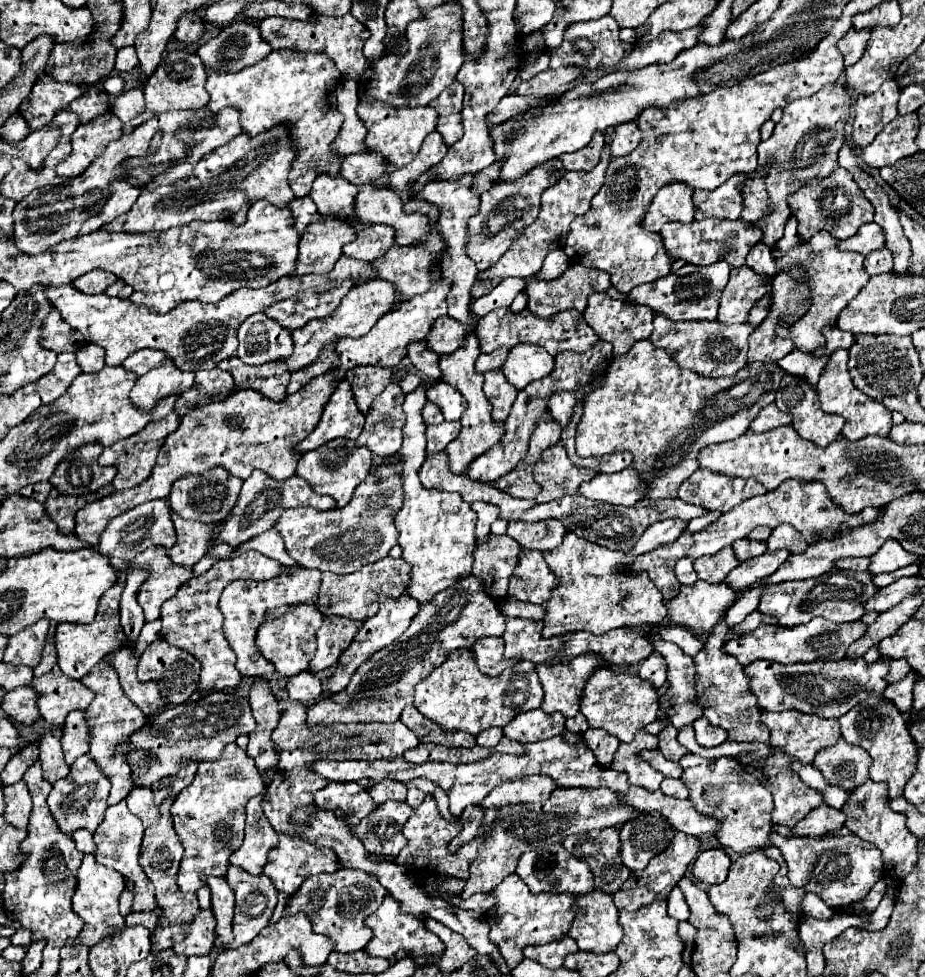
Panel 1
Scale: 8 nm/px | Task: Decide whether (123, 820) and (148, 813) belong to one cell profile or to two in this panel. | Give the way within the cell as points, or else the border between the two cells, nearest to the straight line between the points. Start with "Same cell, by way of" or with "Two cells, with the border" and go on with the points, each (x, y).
Two cells, with the border (126, 800), (129, 811), (139, 817), (144, 825), (144, 837), (139, 863), (148, 880), (152, 881), (155, 894)

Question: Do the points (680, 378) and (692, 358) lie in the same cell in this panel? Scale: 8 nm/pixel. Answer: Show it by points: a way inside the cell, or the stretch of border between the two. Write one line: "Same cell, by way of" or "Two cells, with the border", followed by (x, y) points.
Two cells, with the border (650, 340), (655, 347), (664, 349), (683, 369), (691, 370), (703, 377), (730, 377), (736, 375), (743, 367), (746, 367), (748, 362)

